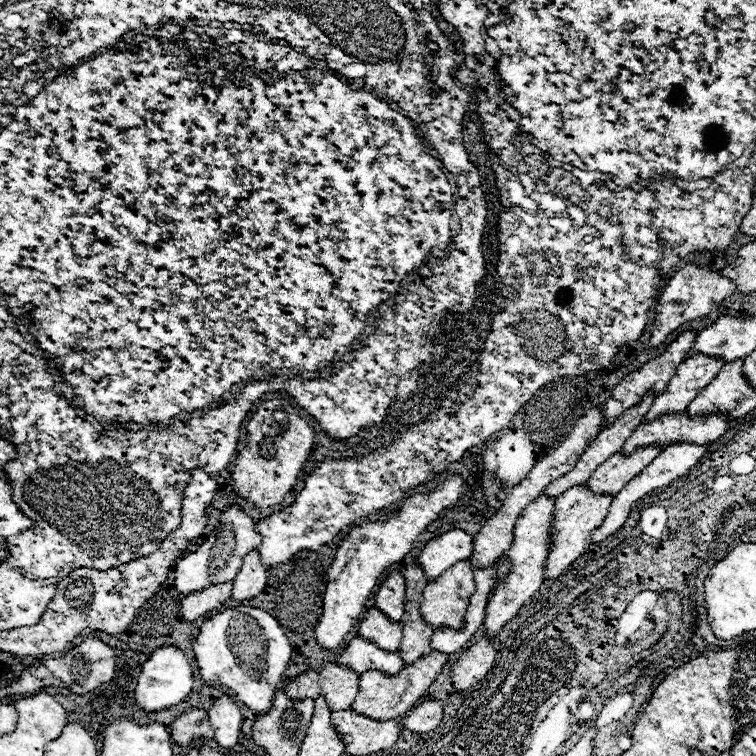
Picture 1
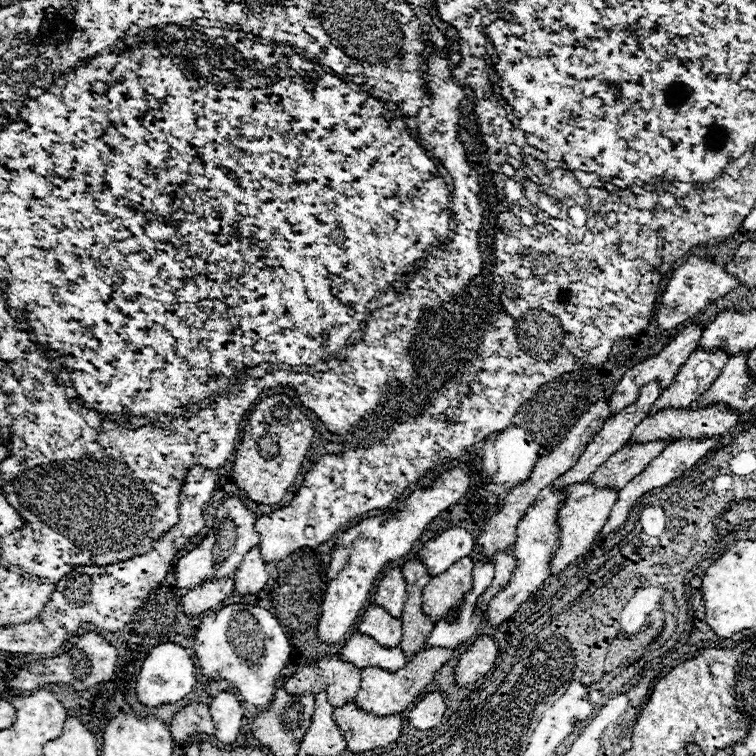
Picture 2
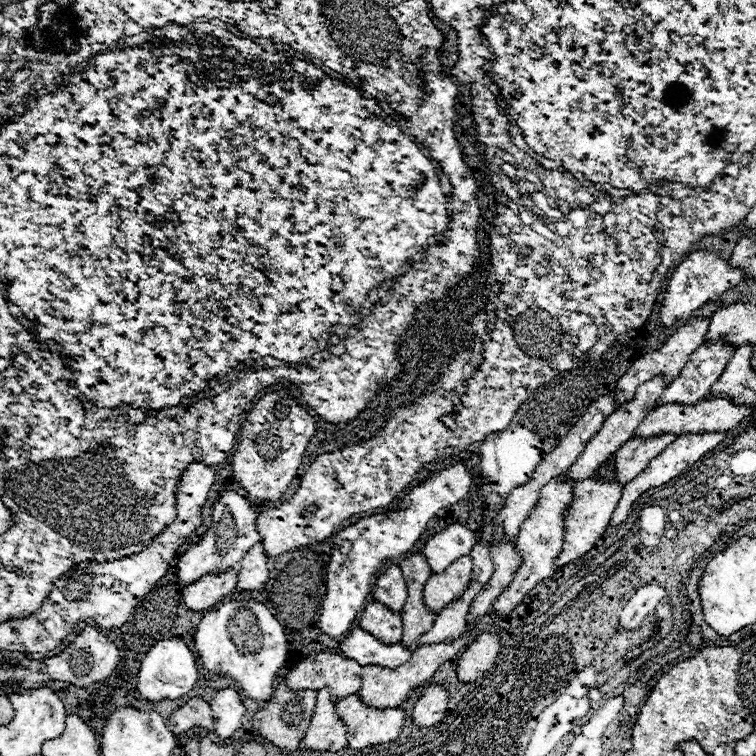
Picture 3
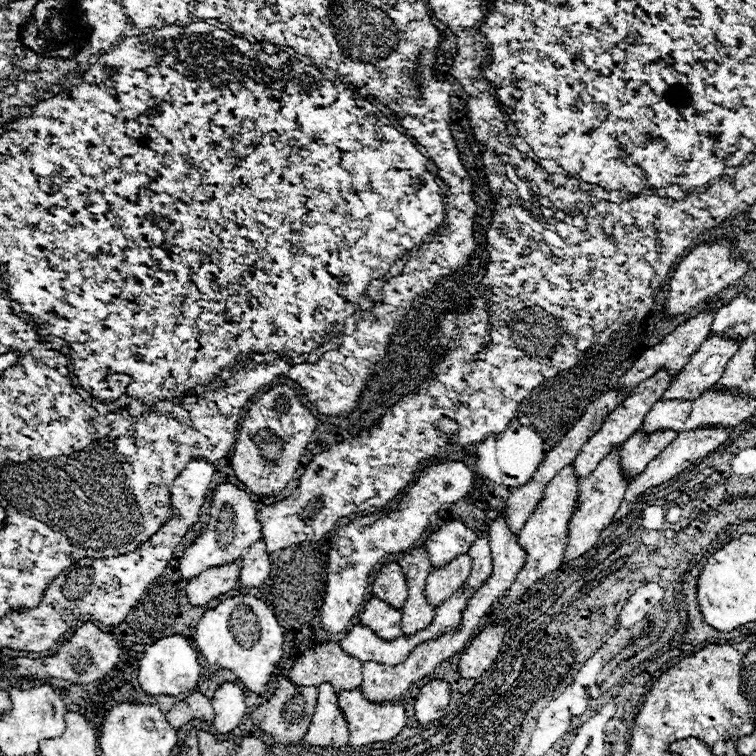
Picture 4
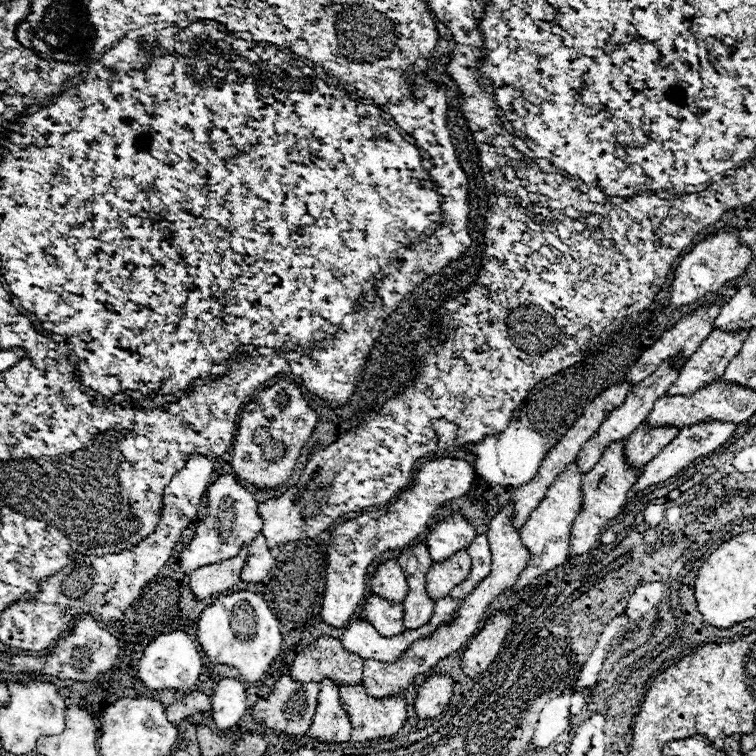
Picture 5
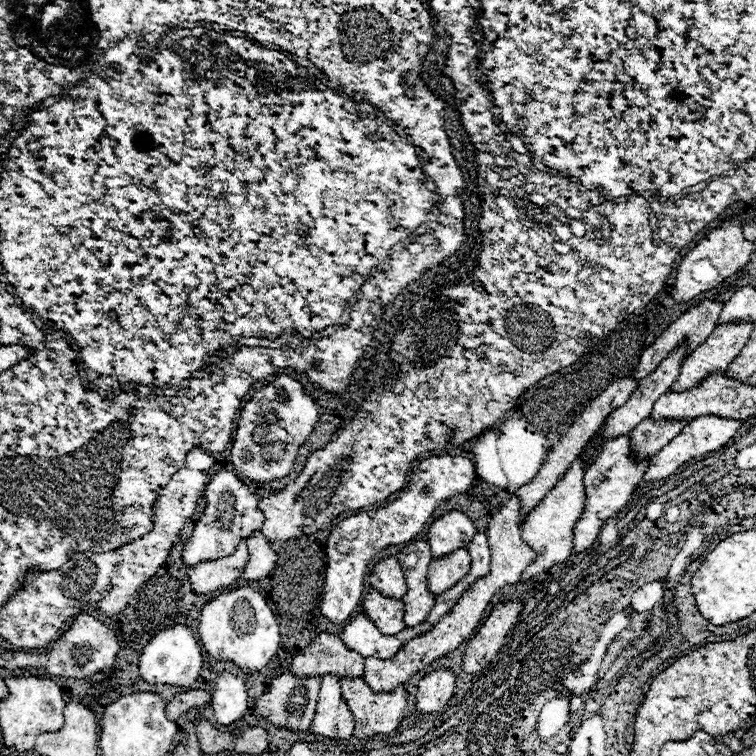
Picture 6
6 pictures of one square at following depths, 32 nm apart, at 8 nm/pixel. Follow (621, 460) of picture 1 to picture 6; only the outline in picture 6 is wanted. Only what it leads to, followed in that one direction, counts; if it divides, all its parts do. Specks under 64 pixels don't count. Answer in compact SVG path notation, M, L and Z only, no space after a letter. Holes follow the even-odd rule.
M642 420L638 428L632 432L632 444L636 448L636 454L646 458L654 456L662 450L678 432L686 426L686 420Z

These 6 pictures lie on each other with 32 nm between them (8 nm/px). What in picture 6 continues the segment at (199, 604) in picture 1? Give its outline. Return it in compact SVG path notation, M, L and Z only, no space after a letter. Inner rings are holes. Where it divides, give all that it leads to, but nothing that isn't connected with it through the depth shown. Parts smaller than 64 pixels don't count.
M242 540L238 542L238 548L234 550L234 554L222 560L208 560L208 562L196 564L190 570L190 582L194 592L208 594L218 588L226 588L234 584L242 576L246 562L248 562L248 544L246 540Z

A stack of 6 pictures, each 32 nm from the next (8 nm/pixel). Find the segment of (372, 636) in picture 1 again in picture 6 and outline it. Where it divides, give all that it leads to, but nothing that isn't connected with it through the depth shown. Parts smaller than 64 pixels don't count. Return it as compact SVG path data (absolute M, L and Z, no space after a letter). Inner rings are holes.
M368 588L362 600L362 608L384 634L396 634L404 628L404 602L402 600L382 596L378 590Z

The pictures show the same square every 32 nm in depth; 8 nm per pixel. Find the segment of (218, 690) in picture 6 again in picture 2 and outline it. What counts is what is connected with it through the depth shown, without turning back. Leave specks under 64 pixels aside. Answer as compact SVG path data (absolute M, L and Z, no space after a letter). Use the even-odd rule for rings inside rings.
M220 692L210 702L210 714L216 728L216 738L222 744L232 744L240 732L242 726L242 704L234 692Z

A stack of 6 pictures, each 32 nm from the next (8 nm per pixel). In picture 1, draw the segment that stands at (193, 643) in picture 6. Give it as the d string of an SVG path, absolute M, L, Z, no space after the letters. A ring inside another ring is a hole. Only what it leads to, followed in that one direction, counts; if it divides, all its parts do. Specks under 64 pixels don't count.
M162 646L156 648L150 654L150 658L142 664L142 672L138 676L138 686L136 686L136 702L146 712L158 712L182 702L192 692L192 686L194 686L194 672L186 654L174 646Z

